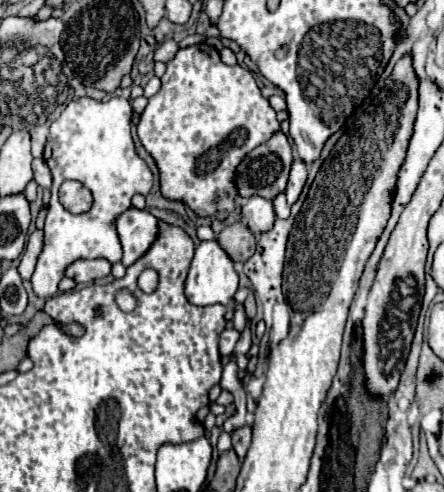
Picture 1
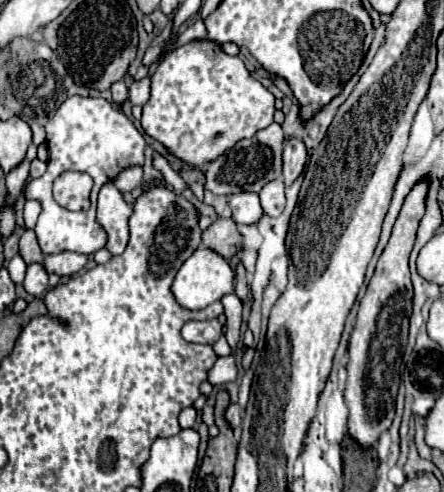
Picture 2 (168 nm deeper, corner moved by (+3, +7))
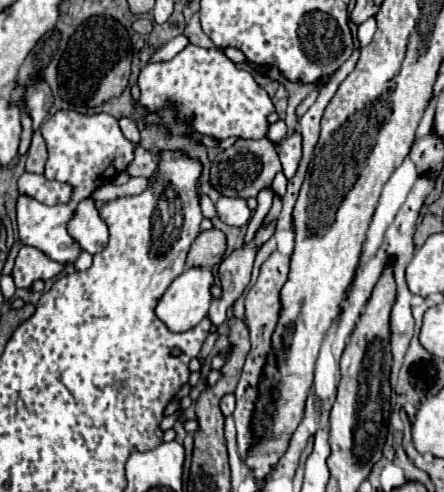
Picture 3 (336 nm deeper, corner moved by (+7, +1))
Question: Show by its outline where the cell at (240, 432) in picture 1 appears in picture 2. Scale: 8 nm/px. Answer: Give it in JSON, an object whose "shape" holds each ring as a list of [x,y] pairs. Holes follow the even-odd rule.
{"shape":[[[229,405],[225,411],[225,421],[229,423],[231,429],[239,429],[241,427],[241,407],[239,405]]]}

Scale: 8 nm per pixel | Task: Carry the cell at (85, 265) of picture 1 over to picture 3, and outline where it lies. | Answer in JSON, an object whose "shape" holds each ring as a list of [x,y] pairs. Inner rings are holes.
{"shape":[[[23,245],[15,257],[15,265],[11,271],[11,277],[15,281],[15,287],[19,289],[27,289],[31,287],[33,281],[37,279],[53,279],[63,271],[63,265],[57,261],[51,261],[49,257],[45,257],[39,249],[35,247],[27,247]]]}

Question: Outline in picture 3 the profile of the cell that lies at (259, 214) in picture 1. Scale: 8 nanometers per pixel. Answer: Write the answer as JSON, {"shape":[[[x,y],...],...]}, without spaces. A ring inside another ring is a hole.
{"shape":[[[219,197],[219,201],[215,203],[217,207],[217,215],[223,223],[233,225],[233,227],[241,227],[245,223],[249,223],[251,211],[245,203],[245,199],[231,199],[231,197]]]}

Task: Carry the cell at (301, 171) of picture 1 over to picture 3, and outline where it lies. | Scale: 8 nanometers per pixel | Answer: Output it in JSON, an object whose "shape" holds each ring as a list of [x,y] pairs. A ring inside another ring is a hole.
{"shape":[[[295,131],[293,135],[285,137],[285,141],[279,147],[279,159],[283,165],[283,173],[287,179],[291,179],[299,167],[301,159],[301,133]]]}

